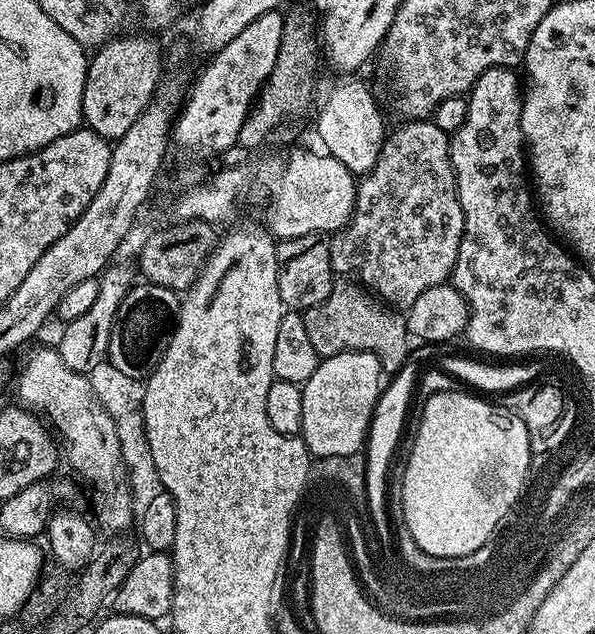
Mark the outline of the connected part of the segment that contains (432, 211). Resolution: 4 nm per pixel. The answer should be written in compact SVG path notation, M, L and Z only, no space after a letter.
M413 119L400 122L400 124L400 127L392 135L390 132L384 138L383 148L371 172L358 180L355 189L355 208L347 226L334 232L330 236L329 242L331 245L331 270L335 272L336 276L350 277L352 280L358 281L372 295L396 309L408 309L421 293L427 289L432 289L433 286L446 284L450 280L451 270L457 259L457 249L461 245L465 217L461 209L461 201L457 197L457 185L455 184L455 174L451 164L451 141L448 132L437 129L437 125L427 119Z

